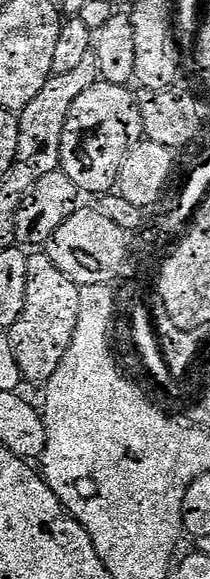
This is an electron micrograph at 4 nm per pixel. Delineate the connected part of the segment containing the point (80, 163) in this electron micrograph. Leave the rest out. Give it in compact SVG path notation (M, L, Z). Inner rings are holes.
M97 80L72 105L62 132L60 169L85 195L107 195L117 189L120 169L129 153L145 141L144 112L127 85Z

